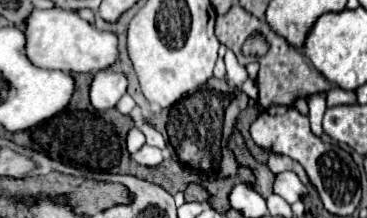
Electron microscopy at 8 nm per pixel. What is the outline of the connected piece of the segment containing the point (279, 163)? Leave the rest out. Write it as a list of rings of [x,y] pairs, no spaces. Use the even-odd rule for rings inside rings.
[[[270,153],[268,167],[270,167],[270,171],[272,171],[272,173],[294,171],[294,173],[300,177],[300,181],[302,181],[304,185],[308,185],[308,183],[310,183],[310,181],[308,181],[308,177],[306,177],[306,171],[302,169],[302,165],[300,165],[298,161],[294,161],[294,159],[290,159],[290,157],[284,157],[284,155],[274,155],[274,153]]]

